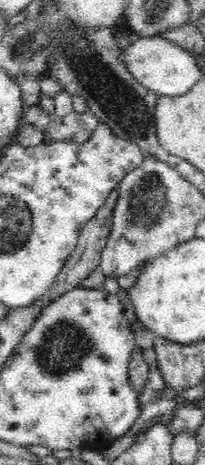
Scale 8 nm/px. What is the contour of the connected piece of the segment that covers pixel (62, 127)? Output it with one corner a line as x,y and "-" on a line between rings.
72,111
66,117
59,119
52,117
44,133
42,144
52,143
58,138
83,144
96,131
98,123
100,120
88,111
84,113

